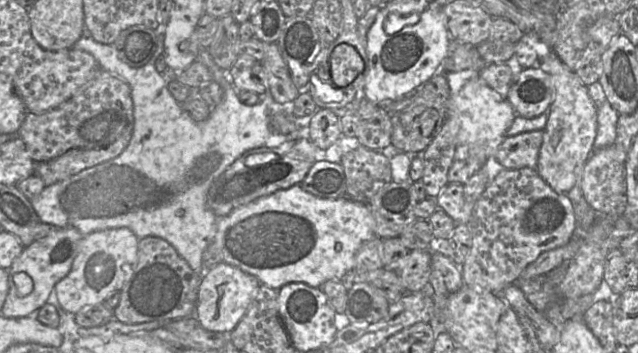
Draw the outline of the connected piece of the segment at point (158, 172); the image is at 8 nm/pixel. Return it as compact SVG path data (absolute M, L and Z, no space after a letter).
M160 25L156 32L157 48L153 57L145 66L133 68L119 58L113 44L107 45L95 41L84 26L83 34L76 42L75 48L91 54L103 70L120 78L131 89L134 116L132 135L127 147L116 158L45 186L43 191L31 201L41 222L60 229L75 228L83 236L106 229L128 228L139 240L147 236L162 238L170 243L192 270L202 278L203 252L213 240L218 221L218 217L208 203L210 187L246 152L262 146L276 147L287 140L287 137L273 133L269 123L271 117L277 113L292 114L292 106L290 102L285 104L275 102L269 90L259 95L259 101L254 105L241 103L232 86L225 80L223 70L215 64L206 49L200 48L196 60L211 71L213 80L224 90L224 99L212 110L206 120L200 122L193 120L183 106L173 98L163 75L156 69L156 59L164 52L164 27Z

